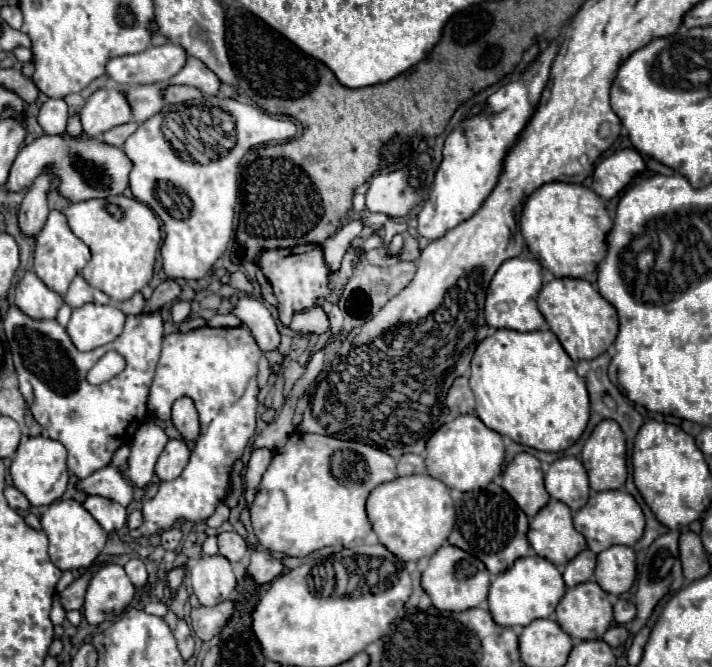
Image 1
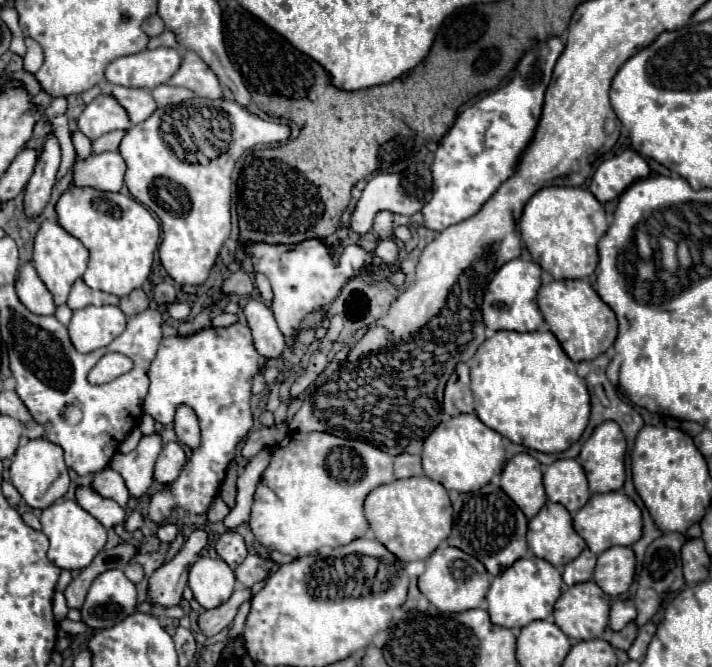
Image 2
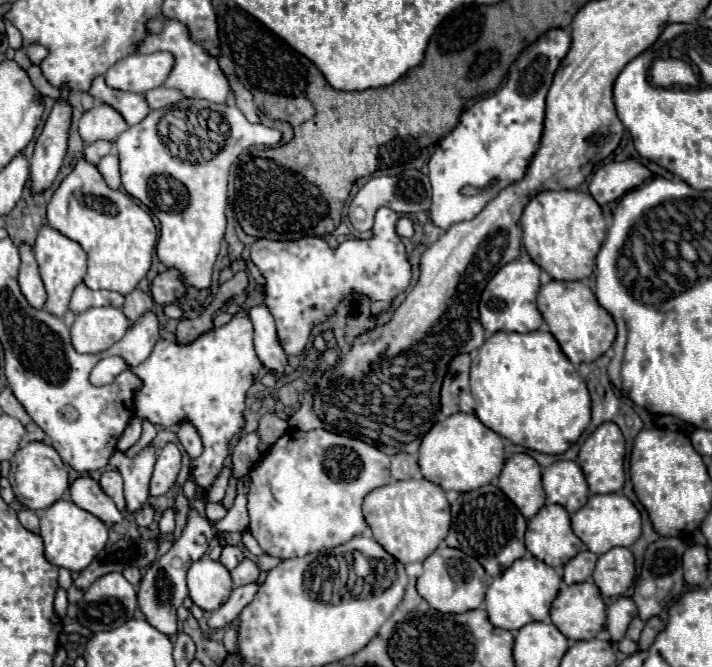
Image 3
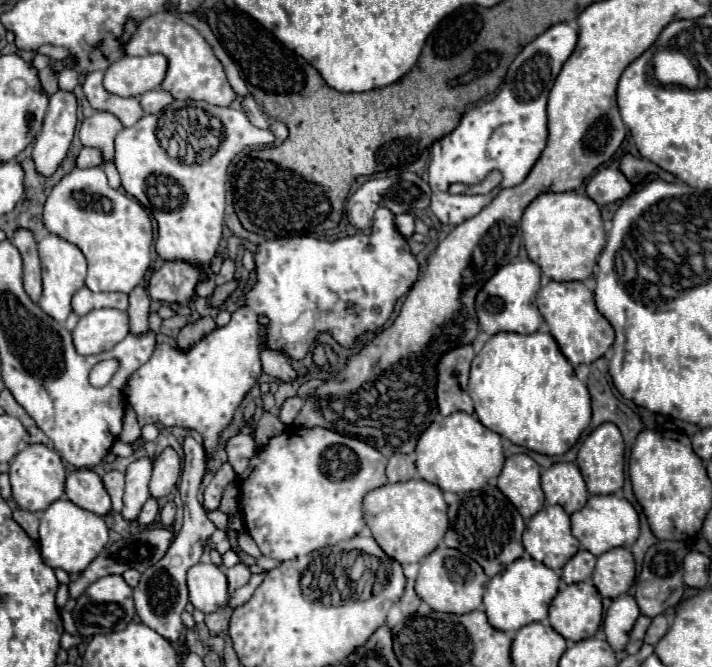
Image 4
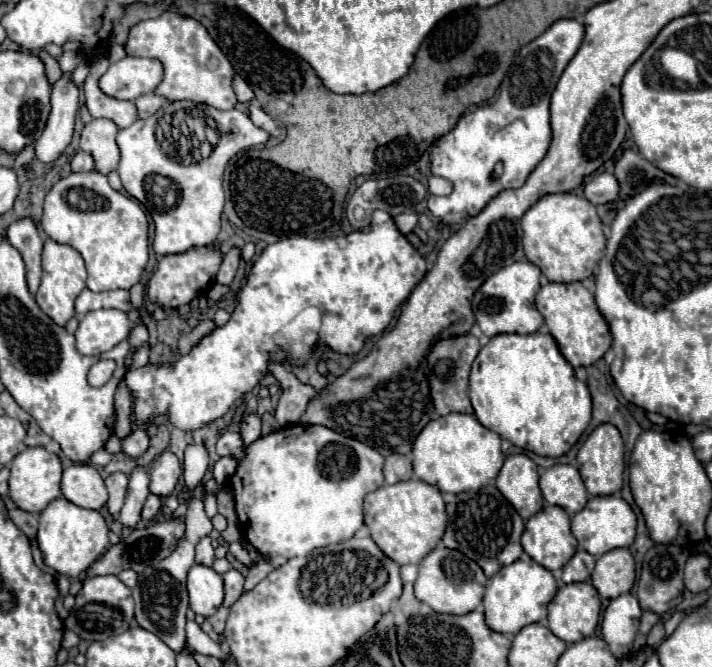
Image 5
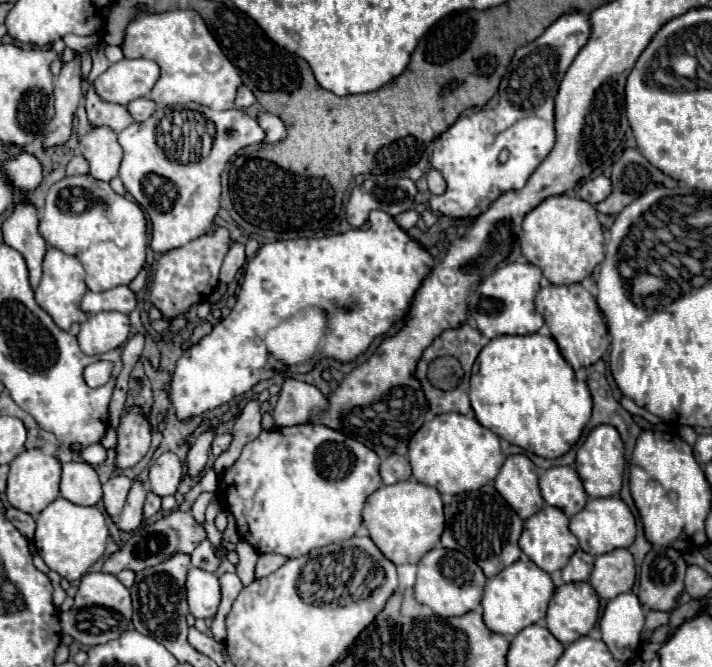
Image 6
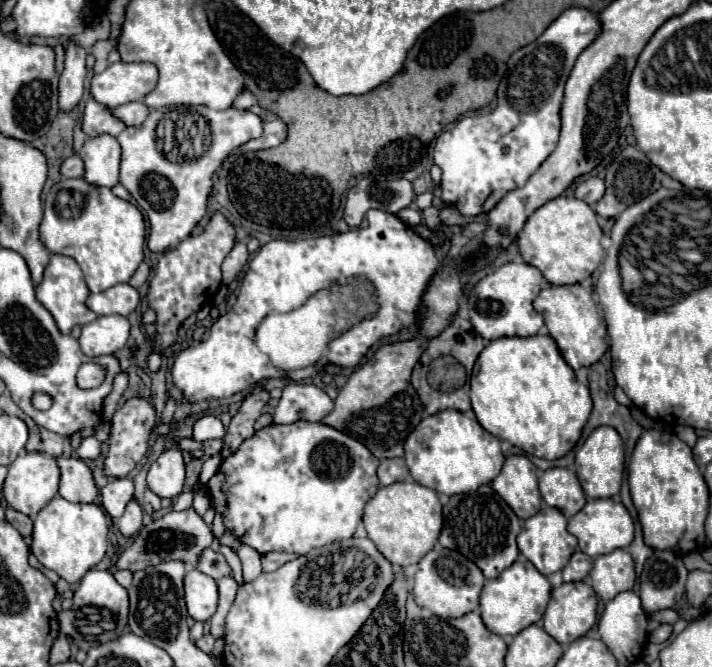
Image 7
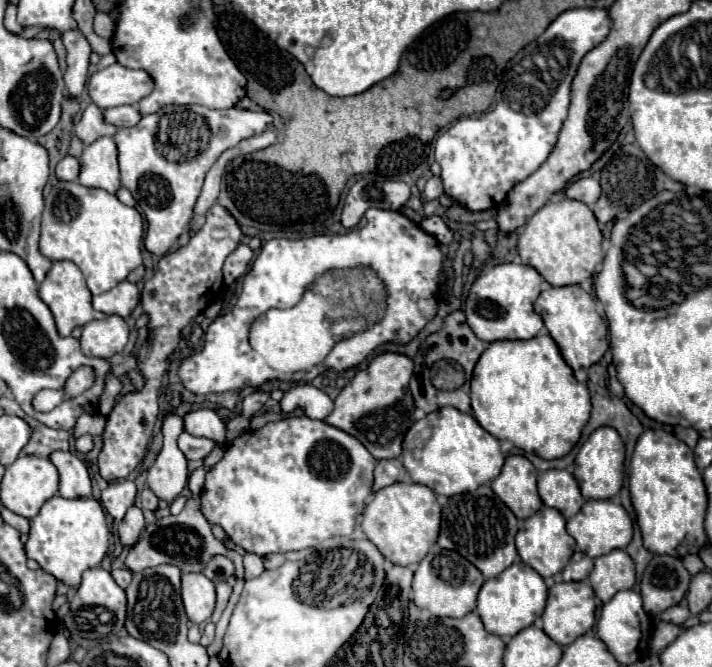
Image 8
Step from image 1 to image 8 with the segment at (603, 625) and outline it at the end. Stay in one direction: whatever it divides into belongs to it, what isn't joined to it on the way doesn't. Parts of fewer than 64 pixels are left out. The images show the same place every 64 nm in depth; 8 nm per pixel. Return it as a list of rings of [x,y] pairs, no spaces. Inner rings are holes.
[[[560,582],[554,584],[548,590],[548,602],[542,614],[542,626],[544,632],[560,646],[572,644],[578,636],[586,634],[594,626],[594,614],[596,614],[596,598],[588,582]]]

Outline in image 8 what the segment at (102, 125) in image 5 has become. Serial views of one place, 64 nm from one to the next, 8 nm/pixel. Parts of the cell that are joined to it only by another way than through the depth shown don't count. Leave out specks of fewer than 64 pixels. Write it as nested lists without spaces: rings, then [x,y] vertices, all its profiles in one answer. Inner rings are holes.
[[[98,138],[84,148],[80,156],[78,182],[88,188],[102,188],[110,194],[120,190],[120,172],[116,160],[116,144],[112,138]]]

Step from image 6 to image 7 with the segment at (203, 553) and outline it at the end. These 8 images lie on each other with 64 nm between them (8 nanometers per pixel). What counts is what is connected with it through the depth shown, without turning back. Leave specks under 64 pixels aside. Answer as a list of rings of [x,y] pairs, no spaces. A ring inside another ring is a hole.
[[[210,548],[204,550],[204,558],[200,558],[200,562],[198,562],[198,570],[208,574],[214,580],[220,580],[220,578],[232,574],[226,558],[220,552],[214,552]]]

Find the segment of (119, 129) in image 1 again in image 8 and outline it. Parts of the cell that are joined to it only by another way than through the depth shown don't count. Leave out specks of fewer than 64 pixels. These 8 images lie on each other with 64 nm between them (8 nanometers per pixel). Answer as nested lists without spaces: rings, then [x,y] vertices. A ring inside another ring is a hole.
[[[66,156],[56,164],[56,178],[58,180],[76,180],[80,174],[80,162],[72,156]]]

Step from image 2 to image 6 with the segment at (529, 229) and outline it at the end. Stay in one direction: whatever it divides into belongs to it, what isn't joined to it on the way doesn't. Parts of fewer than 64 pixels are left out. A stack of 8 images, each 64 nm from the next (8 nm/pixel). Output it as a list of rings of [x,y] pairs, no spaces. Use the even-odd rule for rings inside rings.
[[[552,196],[536,206],[522,224],[520,248],[552,284],[576,284],[588,278],[604,260],[604,234],[592,204],[574,196]]]

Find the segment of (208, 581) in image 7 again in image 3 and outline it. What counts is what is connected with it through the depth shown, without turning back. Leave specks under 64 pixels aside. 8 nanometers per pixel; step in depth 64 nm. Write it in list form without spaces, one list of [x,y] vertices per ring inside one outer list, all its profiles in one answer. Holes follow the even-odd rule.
[[[204,556],[188,570],[188,590],[196,606],[200,606],[204,612],[214,612],[232,592],[230,572],[220,562]]]

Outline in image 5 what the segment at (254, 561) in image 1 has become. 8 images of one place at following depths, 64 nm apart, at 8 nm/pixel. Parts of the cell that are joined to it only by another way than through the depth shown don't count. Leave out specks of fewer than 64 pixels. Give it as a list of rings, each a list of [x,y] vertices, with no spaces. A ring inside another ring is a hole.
[[[232,568],[222,578],[224,578],[224,602],[222,602],[222,606],[228,608],[240,598],[240,594],[244,590],[244,576]]]

